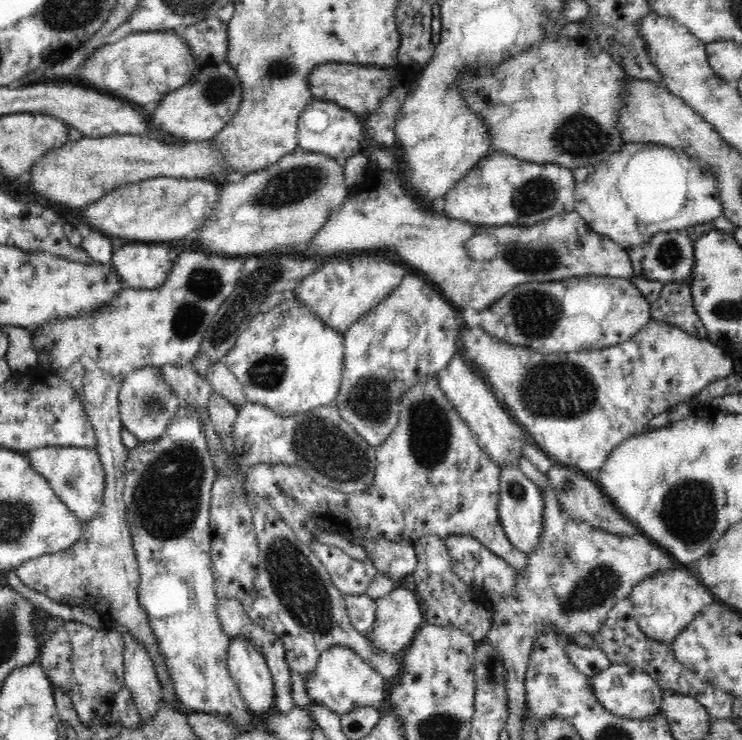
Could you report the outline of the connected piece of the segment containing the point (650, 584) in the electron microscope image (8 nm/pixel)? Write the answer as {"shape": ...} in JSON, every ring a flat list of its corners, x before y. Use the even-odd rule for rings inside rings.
{"shape":[[680,564,673,569,658,571,640,581,630,592,634,617,644,634,663,643,672,644,673,638,706,606,716,599,711,592]]}

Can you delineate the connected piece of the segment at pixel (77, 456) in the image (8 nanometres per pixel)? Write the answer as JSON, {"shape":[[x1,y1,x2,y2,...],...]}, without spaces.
{"shape":[[45,446,31,450,26,456,32,469,48,481,54,493,80,522,87,523,100,512,105,497,106,473,95,446]]}

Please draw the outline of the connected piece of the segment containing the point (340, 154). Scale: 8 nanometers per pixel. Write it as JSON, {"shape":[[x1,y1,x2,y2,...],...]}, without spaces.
{"shape":[[313,98,312,101,306,105,306,110,324,110,330,118,330,124,324,132,312,132,304,126,304,120,298,122,298,142,299,146,304,150,312,151,315,153,322,153,326,156,332,157,338,161,338,164,344,166,350,156,362,153,362,148,366,146,366,139,364,139,364,118,350,112,348,109,343,109,341,106,336,105,330,101,322,101]]}

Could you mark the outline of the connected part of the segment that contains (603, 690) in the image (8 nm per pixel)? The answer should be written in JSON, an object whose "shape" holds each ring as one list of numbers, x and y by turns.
{"shape":[[622,663,611,664,591,679,591,687,598,702,612,714,629,719,641,719,661,712,663,689,638,665]]}

